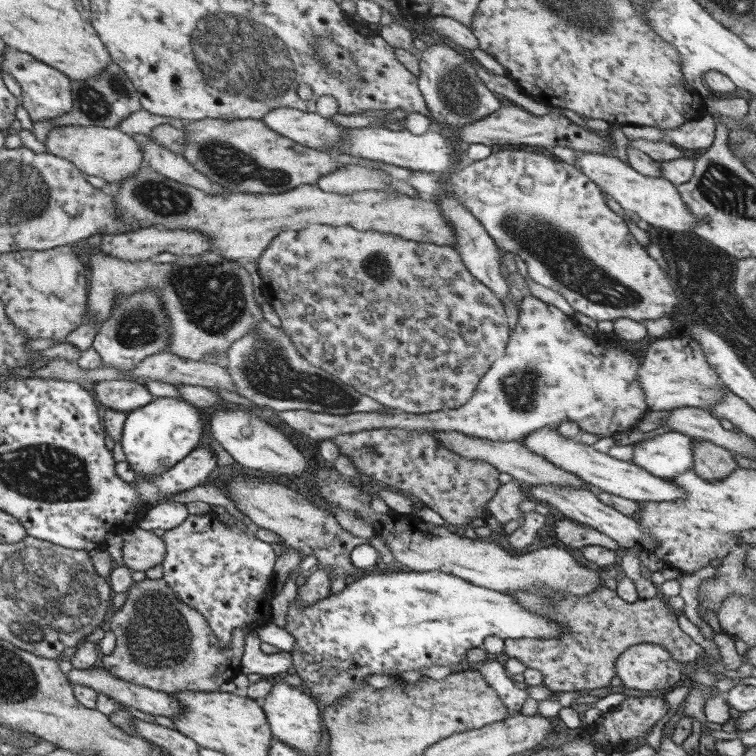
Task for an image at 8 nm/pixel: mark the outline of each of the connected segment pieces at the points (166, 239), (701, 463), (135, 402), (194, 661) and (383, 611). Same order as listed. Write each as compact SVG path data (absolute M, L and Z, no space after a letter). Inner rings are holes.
M143 227L136 229L135 232L119 233L119 234L105 234L99 240L99 251L111 255L117 259L125 261L141 261L157 256L159 252L169 252L169 254L201 254L203 250L211 248L211 241L201 234L201 232L193 232L193 230L167 230L165 228Z
M692 440L694 444L692 470L701 480L723 480L723 476L731 474L738 464L732 453L709 443L708 441Z
M125 379L113 381L99 381L93 386L95 397L103 408L124 413L142 407L152 401L153 396L142 384Z
M162 578L134 583L123 605L109 618L115 646L111 653L99 656L97 665L119 680L169 694L179 690L217 691L220 684L231 681L240 672L244 649L241 629L232 630L229 647L221 647L203 616L183 604Z
M394 567L382 568L379 572L369 573L367 576L363 576L356 582L354 581L349 584L340 592L333 594L328 593L327 596L321 598L321 600L315 600L312 604L301 606L299 600L297 600L297 596L295 596L293 601L288 604L283 629L295 639L295 646L293 646L293 650L289 653L291 653L291 666L302 680L301 687L309 693L311 698L317 698L324 706L339 702L339 699L343 698L343 695L347 695L347 691L353 692L355 687L363 685L363 683L365 683L364 677L370 674L399 677L404 670L415 670L419 672L421 667L429 666L447 666L451 672L455 672L455 670L459 670L462 663L465 662L467 650L482 646L483 638L487 638L487 636L497 636L497 638L501 638L503 641L506 639L521 638L541 638L541 640L549 640L549 638L559 638L563 632L567 632L567 629L565 629L561 623L555 623L555 621L549 620L549 618L537 615L537 613L533 613L529 611L529 609L521 607L511 595L470 584L458 577L450 576L445 572L439 572L437 570L431 570L429 572L415 572L415 570L402 572Z

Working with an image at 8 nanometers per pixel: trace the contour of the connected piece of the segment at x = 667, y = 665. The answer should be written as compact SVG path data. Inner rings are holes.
M641 643L627 647L619 657L615 659L615 676L621 680L621 689L626 692L634 693L648 692L651 690L661 690L668 688L679 680L679 663L675 662L665 648L659 644Z

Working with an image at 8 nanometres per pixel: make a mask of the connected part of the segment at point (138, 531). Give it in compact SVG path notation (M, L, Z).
M129 525L127 528L119 532L122 537L122 561L131 571L145 572L157 564L163 562L166 548L162 537L157 537L153 531L143 530L138 526Z

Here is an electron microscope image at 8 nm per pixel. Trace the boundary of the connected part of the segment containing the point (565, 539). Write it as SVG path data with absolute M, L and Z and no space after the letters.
M567 518L555 521L555 538L561 542L563 547L571 553L578 554L583 546L603 546L619 556L625 553L625 549L620 548L609 536L591 528L590 526L572 521Z

